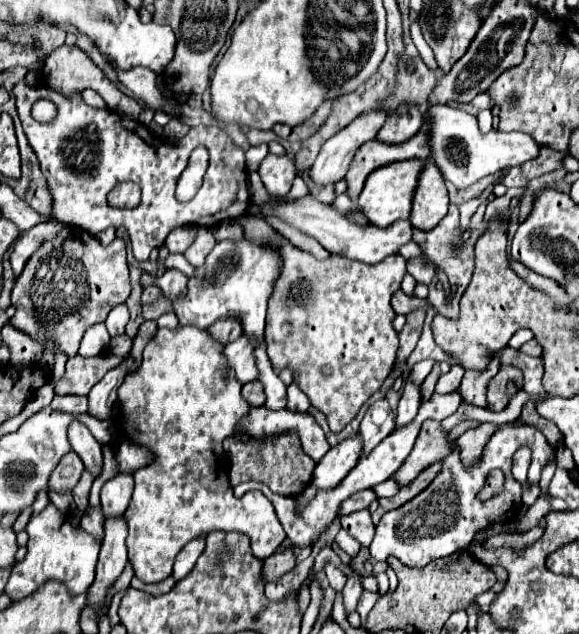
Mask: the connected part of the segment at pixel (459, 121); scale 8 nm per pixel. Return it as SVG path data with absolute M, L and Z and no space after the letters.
M431 106L425 110L431 122L431 152L433 162L441 170L443 178L453 182L457 188L467 188L483 176L501 172L509 166L521 166L527 160L539 156L539 146L523 132L499 132L491 130L489 134L481 134L477 126L477 118L467 114L461 108L453 106Z

